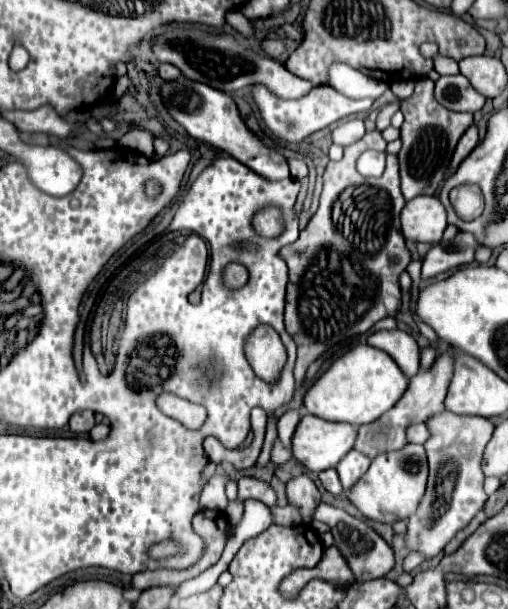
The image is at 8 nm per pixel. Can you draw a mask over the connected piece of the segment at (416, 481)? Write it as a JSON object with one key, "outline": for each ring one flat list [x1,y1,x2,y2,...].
{"outline":[[406,444,398,452,376,456,364,478,348,492,348,498,366,518,394,524,396,520,404,520,416,512,416,506,426,490,426,478,428,478,428,462,424,446]]}

